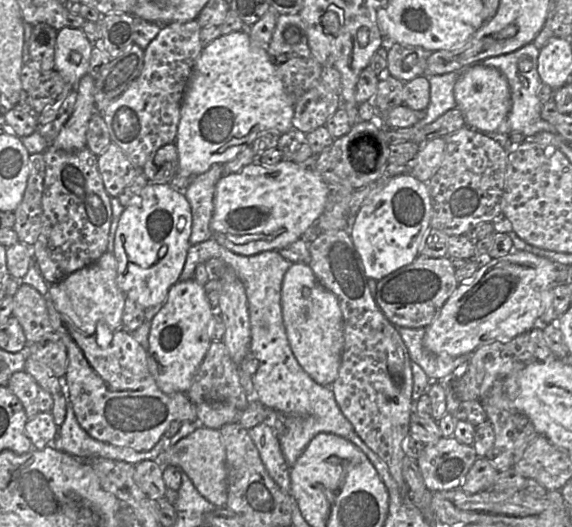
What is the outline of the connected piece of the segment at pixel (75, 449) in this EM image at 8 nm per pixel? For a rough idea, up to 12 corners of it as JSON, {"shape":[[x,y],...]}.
{"shape":[[70,398],[66,417],[48,446],[78,459],[103,457],[137,464],[159,461],[170,446],[163,436],[149,451],[92,438],[79,424]]}

